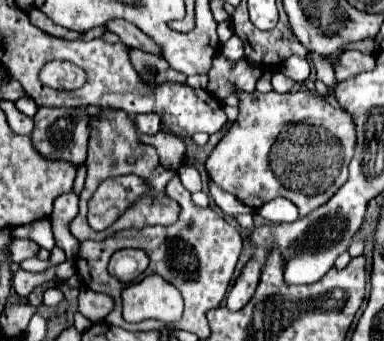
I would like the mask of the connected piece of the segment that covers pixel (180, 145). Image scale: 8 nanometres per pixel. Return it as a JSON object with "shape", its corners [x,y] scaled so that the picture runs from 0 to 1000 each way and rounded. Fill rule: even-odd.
{"shape":[[[417,381],[411,393],[401,399],[375,399],[375,393],[359,393],[365,416],[375,422],[391,422],[411,440],[411,457],[417,457],[417,481],[427,493],[438,487],[474,487],[474,469],[479,469],[479,446],[484,446],[484,428],[469,405],[448,399],[443,387],[427,387]]]}

